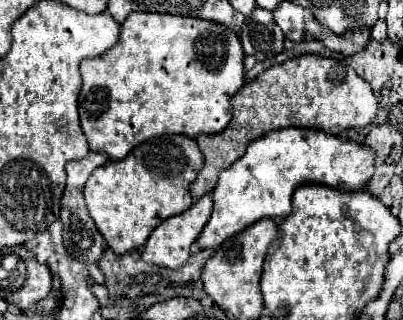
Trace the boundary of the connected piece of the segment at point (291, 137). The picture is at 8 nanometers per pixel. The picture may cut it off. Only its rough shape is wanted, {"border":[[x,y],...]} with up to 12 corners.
{"border":[[270,131],[220,173],[196,245],[286,217],[300,185],[360,191],[366,145]]}

